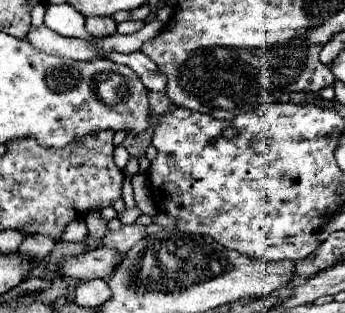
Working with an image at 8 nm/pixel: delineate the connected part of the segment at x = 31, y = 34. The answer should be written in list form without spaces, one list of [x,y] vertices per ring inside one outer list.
[[[44,25],[42,27],[30,27],[30,31],[26,33],[24,39],[32,47],[36,47],[44,53],[50,53],[50,55],[58,55],[58,57],[68,57],[68,59],[76,59],[76,61],[92,59],[92,57],[104,57],[98,49],[94,49],[86,41],[62,37]]]

